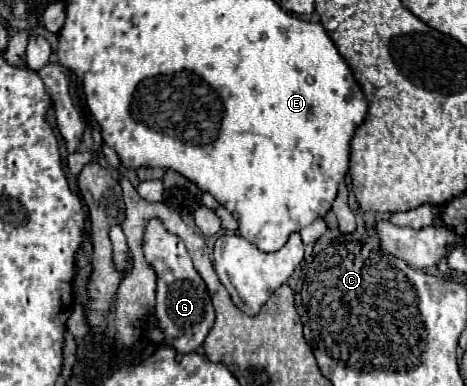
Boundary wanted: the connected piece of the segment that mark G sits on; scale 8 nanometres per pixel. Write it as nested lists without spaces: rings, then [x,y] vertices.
[[[156,218],[148,222],[144,232],[144,256],[158,276],[154,314],[160,328],[164,330],[162,344],[174,344],[176,338],[186,334],[186,352],[194,352],[204,342],[214,324],[214,308],[204,280],[194,270],[184,242],[178,236],[166,232],[162,222]]]

